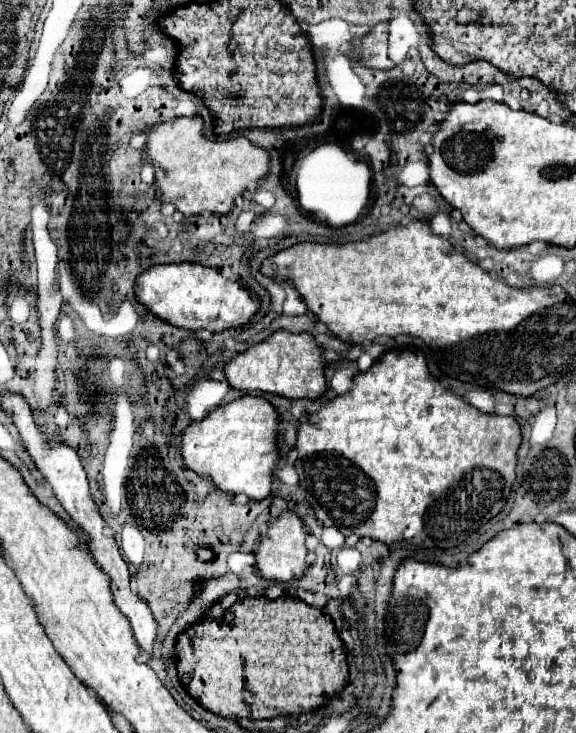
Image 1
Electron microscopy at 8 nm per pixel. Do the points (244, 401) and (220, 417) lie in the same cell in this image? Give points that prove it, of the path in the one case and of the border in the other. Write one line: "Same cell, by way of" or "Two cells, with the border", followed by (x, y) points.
Same cell, by way of (223, 429)

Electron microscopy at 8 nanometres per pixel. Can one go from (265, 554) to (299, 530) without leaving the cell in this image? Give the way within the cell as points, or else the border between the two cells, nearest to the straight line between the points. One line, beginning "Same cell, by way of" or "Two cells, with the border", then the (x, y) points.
Same cell, by way of (281, 545)

